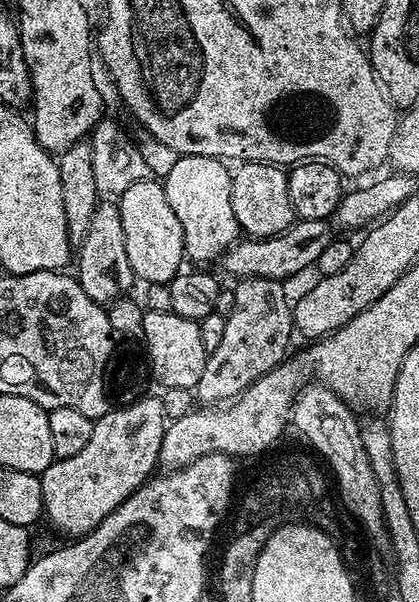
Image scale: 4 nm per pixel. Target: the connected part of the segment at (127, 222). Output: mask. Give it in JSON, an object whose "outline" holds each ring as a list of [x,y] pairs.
{"outline":[[[149,180],[132,184],[122,192],[118,199],[122,216],[122,232],[126,236],[126,260],[130,260],[130,268],[141,283],[169,283],[181,273],[184,253],[184,237],[182,224],[178,216],[174,216],[174,208],[166,201],[166,192],[159,181]]]}

